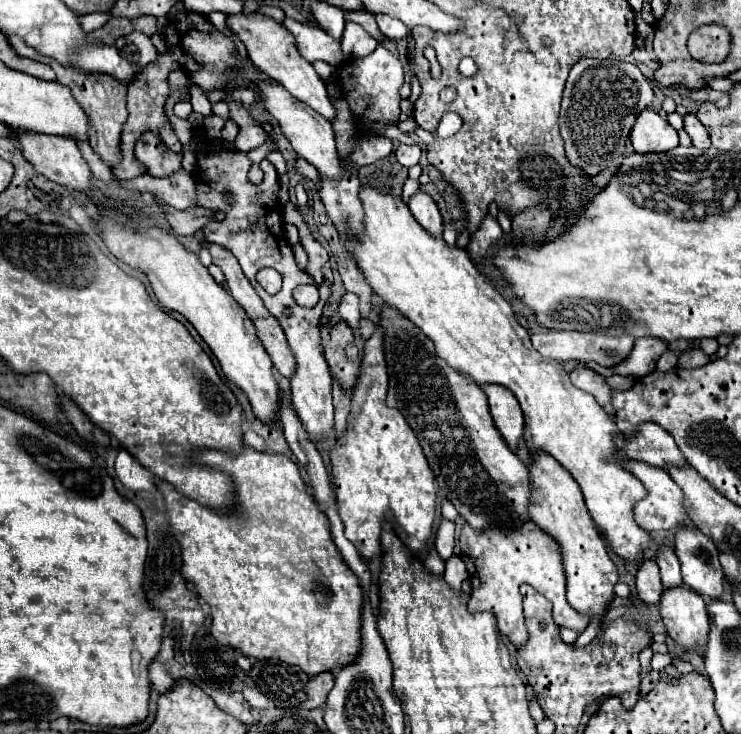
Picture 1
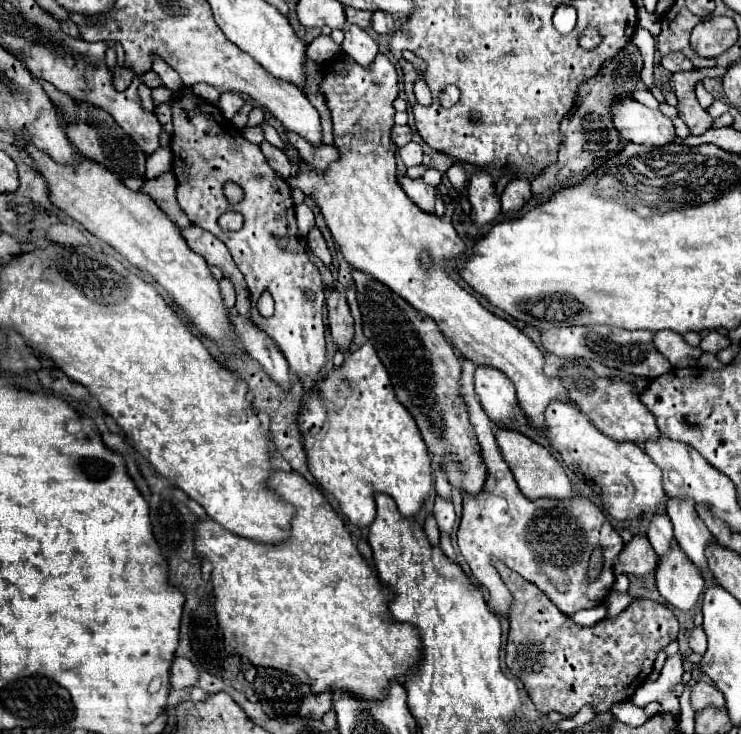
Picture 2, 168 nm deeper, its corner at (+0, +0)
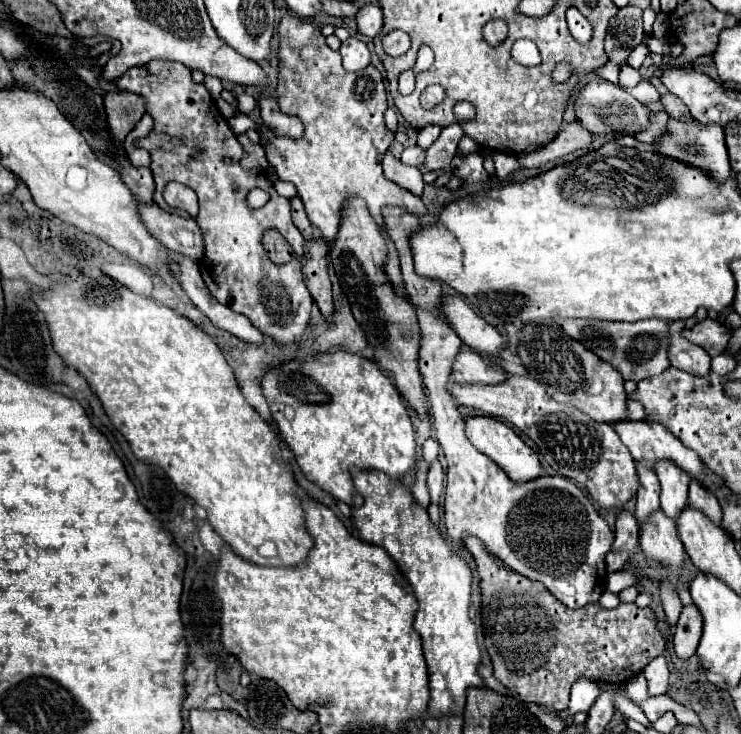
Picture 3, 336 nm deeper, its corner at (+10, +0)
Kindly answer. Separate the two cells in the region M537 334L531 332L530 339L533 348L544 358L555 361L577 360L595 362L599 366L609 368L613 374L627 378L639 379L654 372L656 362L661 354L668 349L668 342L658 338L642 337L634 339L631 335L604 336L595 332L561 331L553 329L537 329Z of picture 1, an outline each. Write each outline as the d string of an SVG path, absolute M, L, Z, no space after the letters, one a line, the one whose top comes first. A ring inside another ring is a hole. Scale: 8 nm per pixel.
M537 329L537 334L531 332L530 339L533 348L544 358L553 359L555 361L571 361L577 360L582 362L595 362L599 366L609 368L615 366L621 361L627 359L627 355L631 352L634 345L634 336L604 336L595 332L584 333L579 331L561 331L553 329Z
M636 338L627 359L615 366L610 366L609 370L613 374L634 378L635 380L643 378L643 376L648 376L655 371L655 363L667 349L668 342L658 340L658 338Z

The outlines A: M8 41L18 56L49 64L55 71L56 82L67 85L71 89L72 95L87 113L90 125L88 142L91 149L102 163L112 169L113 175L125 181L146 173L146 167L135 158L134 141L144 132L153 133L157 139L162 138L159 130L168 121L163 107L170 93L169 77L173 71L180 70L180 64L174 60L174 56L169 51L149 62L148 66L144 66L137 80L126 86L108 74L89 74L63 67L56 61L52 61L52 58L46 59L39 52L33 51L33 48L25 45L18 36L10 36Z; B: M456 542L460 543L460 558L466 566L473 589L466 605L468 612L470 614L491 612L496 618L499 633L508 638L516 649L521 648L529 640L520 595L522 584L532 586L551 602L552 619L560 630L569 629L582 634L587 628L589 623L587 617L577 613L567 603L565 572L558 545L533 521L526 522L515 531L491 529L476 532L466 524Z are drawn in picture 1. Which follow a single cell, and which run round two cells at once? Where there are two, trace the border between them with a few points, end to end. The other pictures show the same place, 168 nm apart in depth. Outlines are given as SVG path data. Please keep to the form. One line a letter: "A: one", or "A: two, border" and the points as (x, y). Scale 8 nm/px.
A: two, border (127, 86), (125, 105), (128, 116), (120, 134), (122, 158), (111, 168)
B: one

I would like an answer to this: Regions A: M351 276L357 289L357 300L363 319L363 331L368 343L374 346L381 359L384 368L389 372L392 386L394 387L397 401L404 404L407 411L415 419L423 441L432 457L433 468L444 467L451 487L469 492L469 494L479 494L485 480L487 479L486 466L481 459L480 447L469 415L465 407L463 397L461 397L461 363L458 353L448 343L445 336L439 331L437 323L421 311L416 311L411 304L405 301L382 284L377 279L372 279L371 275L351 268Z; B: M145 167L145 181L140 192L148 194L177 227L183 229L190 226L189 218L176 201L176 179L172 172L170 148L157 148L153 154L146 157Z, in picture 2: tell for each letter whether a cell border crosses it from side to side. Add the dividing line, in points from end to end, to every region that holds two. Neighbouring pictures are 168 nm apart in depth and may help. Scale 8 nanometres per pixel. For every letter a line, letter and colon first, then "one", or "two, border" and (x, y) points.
A: one
B: two, border (171, 171), (163, 171), (155, 177), (144, 178)

